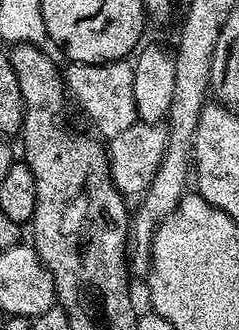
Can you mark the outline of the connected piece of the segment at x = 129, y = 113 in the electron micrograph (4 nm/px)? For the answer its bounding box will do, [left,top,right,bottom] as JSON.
[64,59,139,137]

